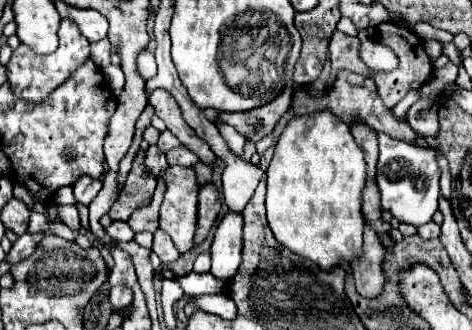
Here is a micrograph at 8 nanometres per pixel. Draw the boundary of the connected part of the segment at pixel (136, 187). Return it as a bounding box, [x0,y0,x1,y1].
[109,150,157,222]

